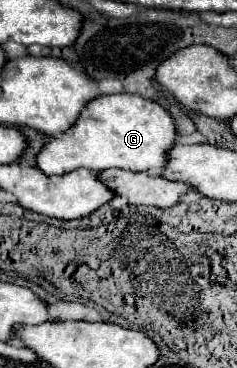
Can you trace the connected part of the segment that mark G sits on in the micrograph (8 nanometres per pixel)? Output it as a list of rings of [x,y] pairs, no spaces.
[[[131,93],[99,95],[81,109],[77,123],[73,123],[67,133],[47,137],[35,159],[37,169],[45,175],[61,175],[79,167],[93,171],[127,169],[159,175],[165,165],[165,153],[173,141],[175,123],[161,105]]]

